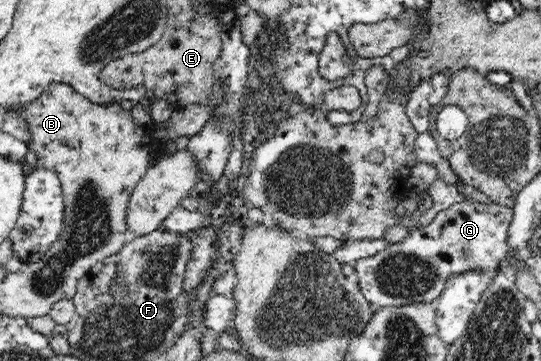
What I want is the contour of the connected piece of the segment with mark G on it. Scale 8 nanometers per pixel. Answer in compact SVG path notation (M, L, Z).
M467 199L454 203L450 208L438 212L432 222L419 224L400 242L388 243L387 248L375 256L356 261L353 267L358 272L362 294L374 307L436 302L450 277L474 269L489 271L499 268L509 252L508 226L512 222L512 216L511 207L498 203L472 202Z

